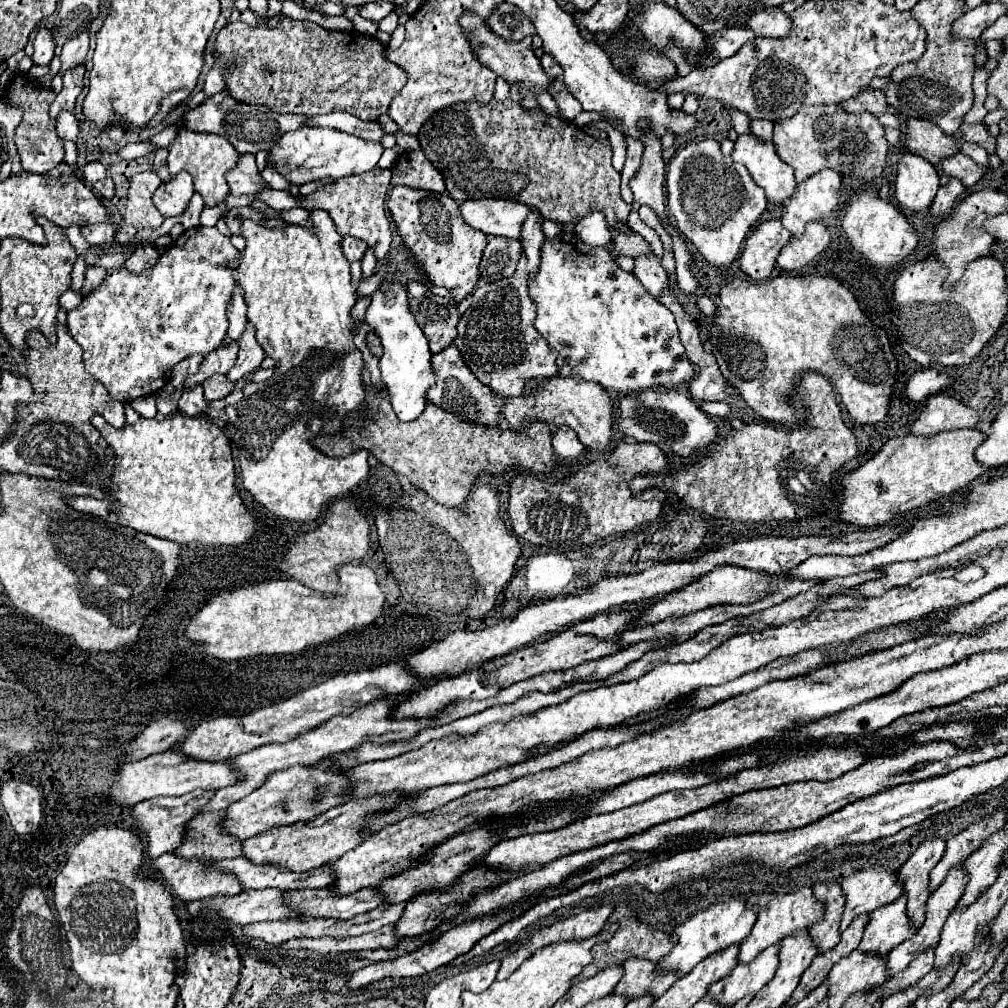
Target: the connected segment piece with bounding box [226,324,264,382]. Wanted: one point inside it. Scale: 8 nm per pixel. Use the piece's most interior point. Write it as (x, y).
(250, 357)

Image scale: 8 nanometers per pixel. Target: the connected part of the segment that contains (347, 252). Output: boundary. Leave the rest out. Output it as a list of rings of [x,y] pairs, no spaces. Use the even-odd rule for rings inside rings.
[[[344,236],[342,238],[342,250],[344,250],[344,256],[348,262],[354,262],[354,260],[362,260],[364,252],[368,250],[366,242],[360,240],[360,238],[354,238],[354,236]]]

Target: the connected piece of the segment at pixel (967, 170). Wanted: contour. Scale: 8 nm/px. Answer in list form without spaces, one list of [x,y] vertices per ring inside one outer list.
[[[962,152],[960,154],[954,154],[952,158],[944,158],[944,170],[942,170],[946,176],[952,176],[952,178],[958,178],[964,186],[974,186],[982,174],[984,174],[984,168],[980,168],[978,164],[974,164],[968,156],[964,156]]]

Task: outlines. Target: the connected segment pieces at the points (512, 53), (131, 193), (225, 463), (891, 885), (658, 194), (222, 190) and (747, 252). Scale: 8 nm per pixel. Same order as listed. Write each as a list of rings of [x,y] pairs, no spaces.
[[[464,14],[460,18],[460,26],[468,32],[470,42],[476,48],[476,54],[478,54],[480,62],[484,62],[488,68],[492,68],[510,86],[516,86],[522,98],[538,98],[540,92],[550,94],[548,88],[552,86],[554,78],[548,78],[548,74],[544,74],[544,68],[540,66],[540,60],[534,56],[532,38],[524,38],[520,42],[506,42],[504,38],[498,38],[496,34],[492,34],[488,30],[488,26],[484,26],[482,20],[478,16],[474,16],[474,14]]]
[[[140,172],[130,180],[128,190],[128,208],[122,218],[122,224],[116,232],[116,242],[126,244],[144,228],[160,228],[164,216],[156,210],[152,202],[152,194],[160,186],[160,178],[156,172]]]
[[[96,414],[92,424],[118,456],[108,490],[112,498],[68,498],[66,502],[74,510],[178,542],[180,546],[242,546],[254,538],[258,520],[234,488],[236,470],[230,442],[222,428],[206,416],[174,414],[160,422],[156,418],[140,418],[136,424],[116,430]]]
[[[868,868],[852,874],[842,882],[842,890],[846,896],[844,914],[840,932],[850,926],[854,918],[860,914],[870,914],[874,908],[896,902],[902,896],[902,886],[896,882],[896,874],[884,868]]]
[[[640,136],[646,144],[642,166],[638,168],[636,176],[630,180],[630,190],[634,194],[634,202],[650,206],[662,224],[670,224],[666,212],[666,196],[664,196],[664,180],[666,180],[666,166],[662,162],[662,148],[660,138],[656,136]]]
[[[180,130],[178,138],[172,142],[168,148],[168,170],[174,176],[180,170],[188,170],[194,178],[194,190],[202,194],[204,206],[214,206],[222,202],[228,196],[228,182],[226,182],[226,172],[236,168],[236,162],[240,160],[242,154],[236,152],[236,148],[226,140],[220,138],[220,134],[196,134],[194,130]]]
[[[780,220],[762,222],[746,240],[746,246],[738,258],[742,272],[754,280],[766,280],[774,266],[780,250],[790,242],[792,234],[782,226]]]

